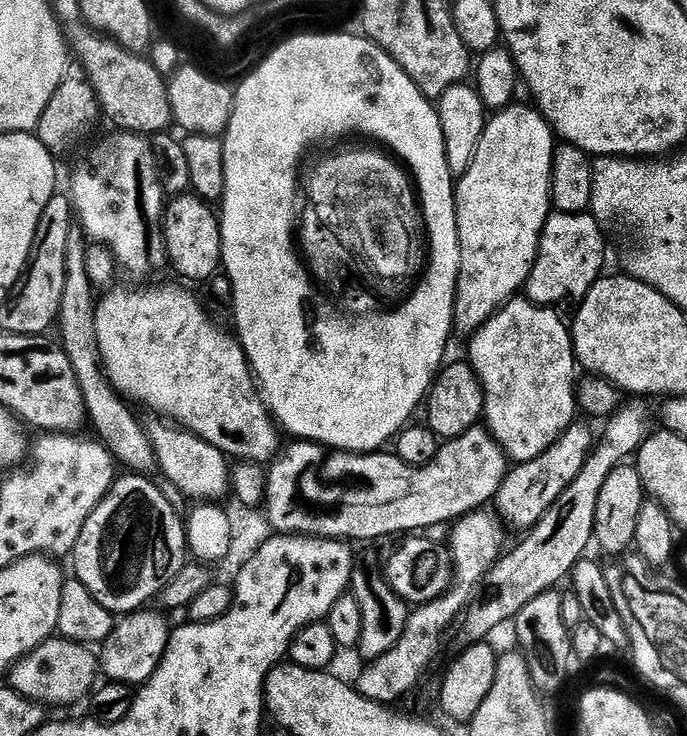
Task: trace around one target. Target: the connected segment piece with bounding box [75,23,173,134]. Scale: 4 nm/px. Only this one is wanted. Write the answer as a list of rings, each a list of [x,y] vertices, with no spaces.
[[[85,23],[80,28],[80,52],[75,59],[84,67],[81,68],[83,75],[87,76],[96,95],[103,119],[116,124],[112,126],[126,132],[155,134],[165,131],[173,123],[165,77],[148,58],[128,51],[116,40]]]

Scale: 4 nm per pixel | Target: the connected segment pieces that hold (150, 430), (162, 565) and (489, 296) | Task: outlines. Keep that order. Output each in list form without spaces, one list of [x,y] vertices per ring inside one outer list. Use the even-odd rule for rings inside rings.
[[[172,422],[160,423],[164,424],[150,426],[148,424],[146,428],[159,471],[164,471],[165,478],[182,495],[196,500],[192,502],[220,502],[220,499],[223,501],[230,492],[230,466],[224,453],[186,428],[179,427]]]
[[[121,475],[115,480],[94,514],[86,518],[86,526],[82,526],[82,534],[78,534],[78,542],[70,557],[70,563],[76,567],[75,579],[80,580],[89,594],[113,614],[131,614],[143,609],[147,600],[155,601],[190,556],[186,524],[176,513],[175,506],[160,493],[158,485],[148,481],[147,475],[129,475]]]
[[[535,107],[499,109],[496,116],[487,121],[478,142],[474,162],[470,170],[459,177],[456,190],[456,221],[460,235],[460,273],[456,287],[455,323],[465,334],[481,328],[505,302],[525,287],[528,275],[540,249],[540,236],[550,215],[552,203],[552,150],[554,133],[552,125]]]

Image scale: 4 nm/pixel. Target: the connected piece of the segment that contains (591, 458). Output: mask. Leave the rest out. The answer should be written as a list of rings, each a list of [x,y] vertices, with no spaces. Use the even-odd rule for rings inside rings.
[[[632,398],[621,403],[603,426],[604,437],[588,455],[578,478],[562,490],[562,494],[550,506],[548,513],[527,529],[524,541],[513,552],[501,555],[499,563],[492,568],[486,581],[488,593],[480,602],[471,603],[465,611],[464,630],[467,639],[482,642],[506,620],[511,621],[536,596],[553,589],[560,579],[567,577],[578,561],[585,559],[588,543],[593,543],[596,527],[594,510],[598,510],[598,494],[602,494],[602,482],[610,478],[610,470],[625,463],[633,454],[640,451],[640,445],[648,439],[653,431],[652,404],[648,398]],[[478,602],[478,603],[477,603]]]

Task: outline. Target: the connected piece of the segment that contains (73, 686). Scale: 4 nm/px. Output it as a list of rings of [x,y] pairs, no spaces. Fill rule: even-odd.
[[[53,638],[39,644],[29,656],[23,656],[10,669],[10,686],[18,694],[40,704],[72,704],[93,691],[98,677],[98,660],[91,647],[72,640]]]

